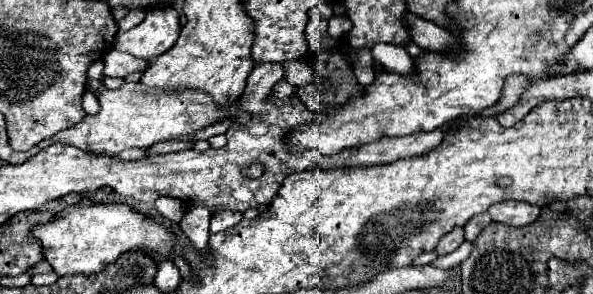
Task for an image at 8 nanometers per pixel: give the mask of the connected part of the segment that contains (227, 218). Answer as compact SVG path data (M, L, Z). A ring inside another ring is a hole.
M219 211L213 215L211 219L211 227L209 231L211 233L219 233L223 229L229 229L233 225L237 225L241 221L241 213L233 213L233 211Z

